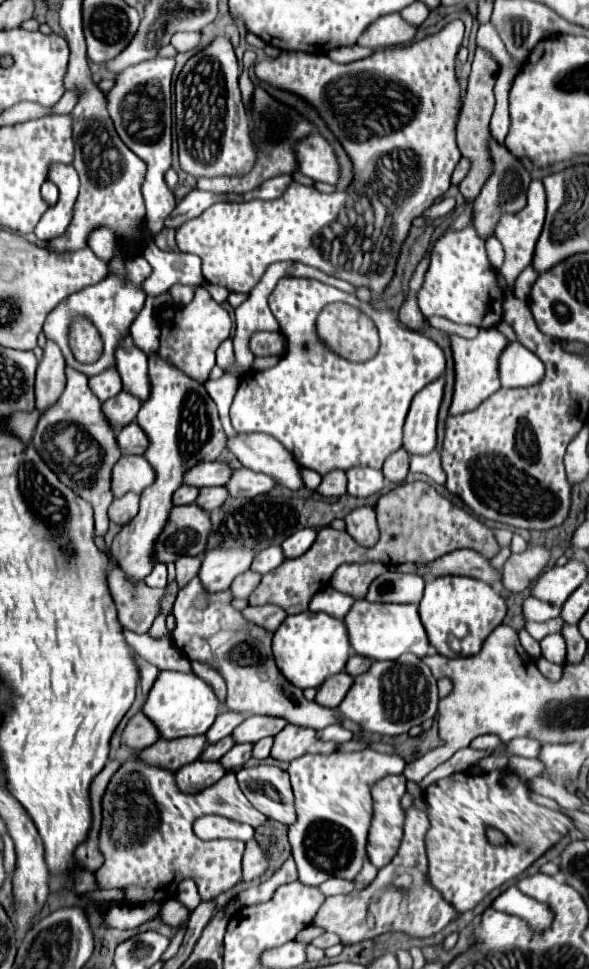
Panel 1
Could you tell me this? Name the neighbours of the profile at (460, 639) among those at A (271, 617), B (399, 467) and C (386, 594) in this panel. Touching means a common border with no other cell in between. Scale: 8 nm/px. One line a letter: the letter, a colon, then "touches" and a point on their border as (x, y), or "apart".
A: apart
B: apart
C: touches (423, 590)

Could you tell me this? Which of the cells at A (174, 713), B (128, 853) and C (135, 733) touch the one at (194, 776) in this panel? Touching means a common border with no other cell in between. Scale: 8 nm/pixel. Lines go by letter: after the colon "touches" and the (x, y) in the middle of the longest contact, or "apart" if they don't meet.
A: apart
B: touches (196, 790)
C: apart

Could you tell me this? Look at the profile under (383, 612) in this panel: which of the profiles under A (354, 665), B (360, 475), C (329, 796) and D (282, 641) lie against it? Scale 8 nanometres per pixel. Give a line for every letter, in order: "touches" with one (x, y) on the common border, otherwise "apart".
A: touches (363, 655)
B: apart
C: apart
D: touches (348, 635)

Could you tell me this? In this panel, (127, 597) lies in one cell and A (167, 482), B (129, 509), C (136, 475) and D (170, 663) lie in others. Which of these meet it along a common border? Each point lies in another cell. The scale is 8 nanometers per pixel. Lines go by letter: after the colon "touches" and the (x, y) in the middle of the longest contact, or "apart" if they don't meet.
A: touches (128, 578)
B: apart
C: apart
D: touches (134, 631)

